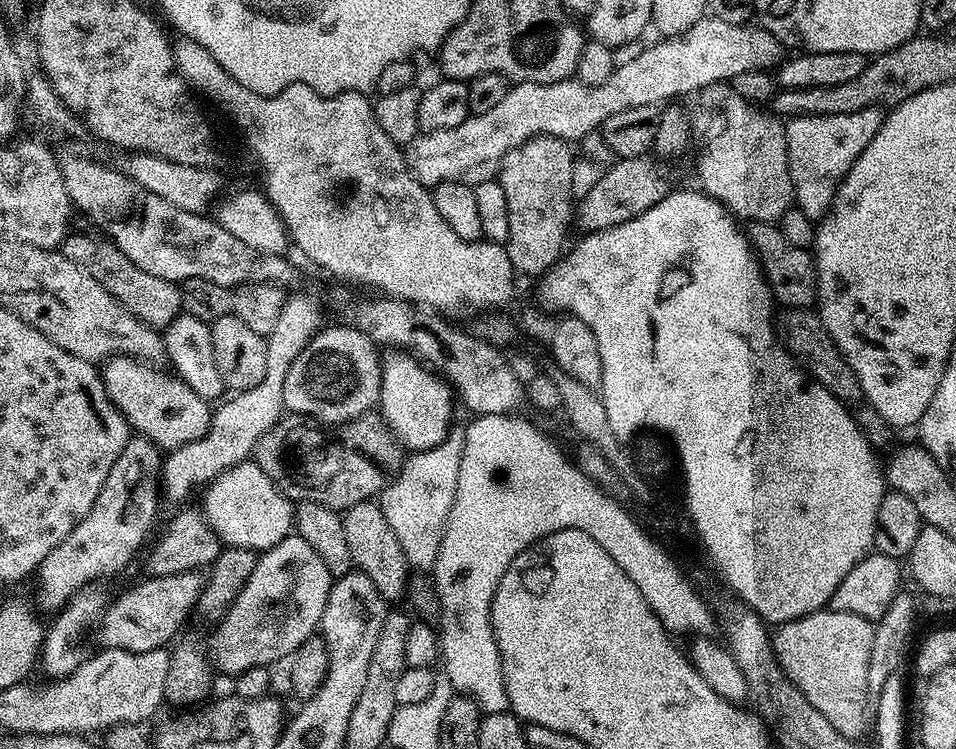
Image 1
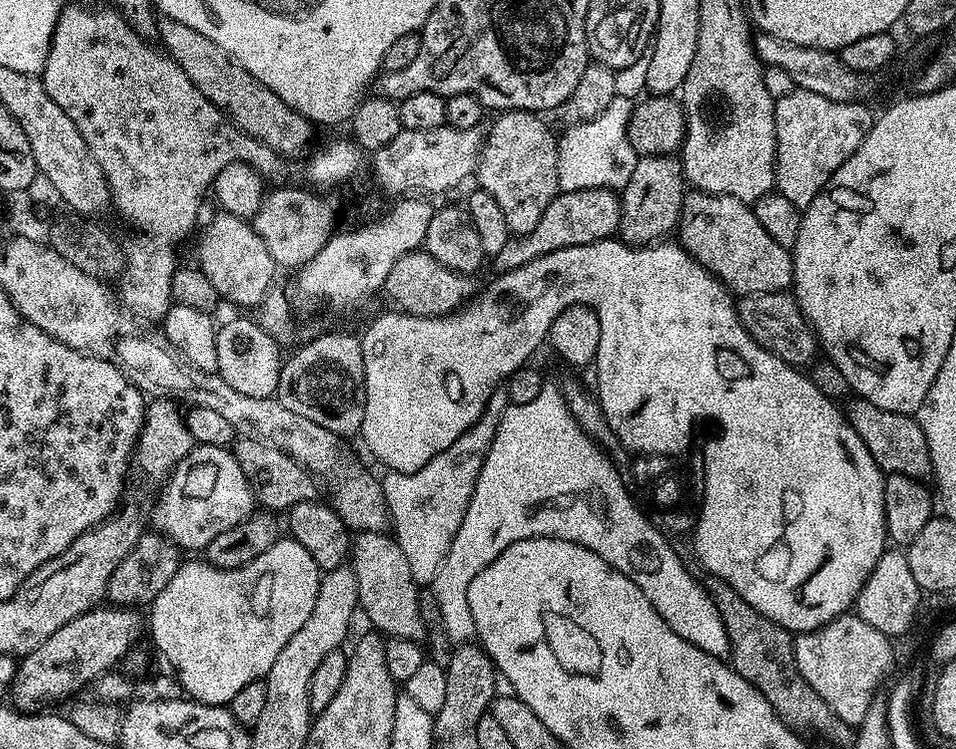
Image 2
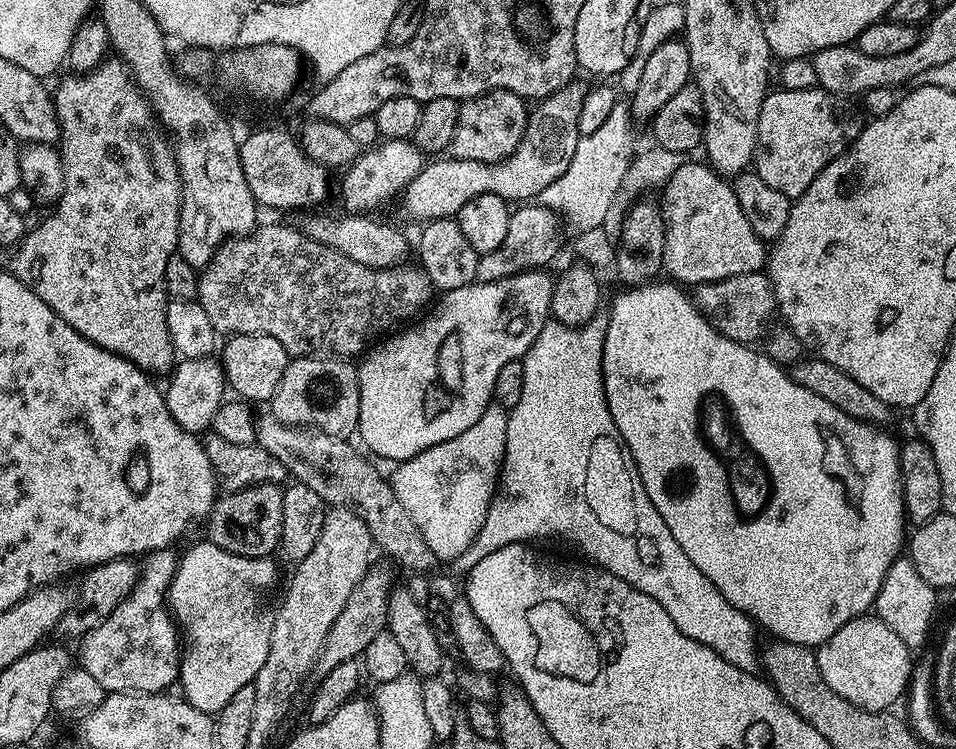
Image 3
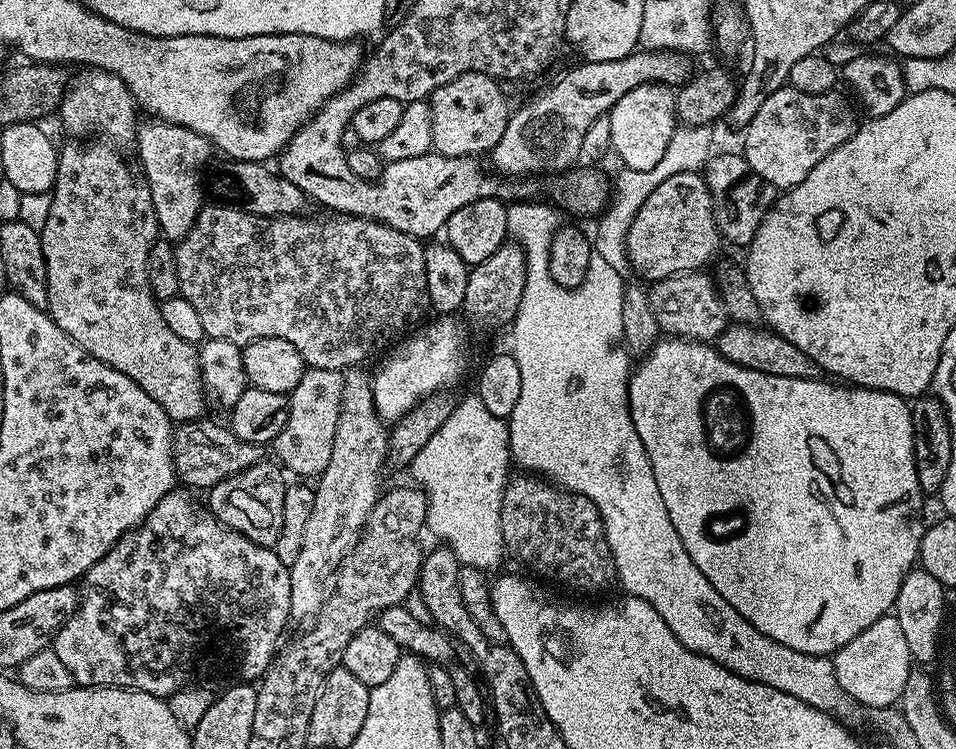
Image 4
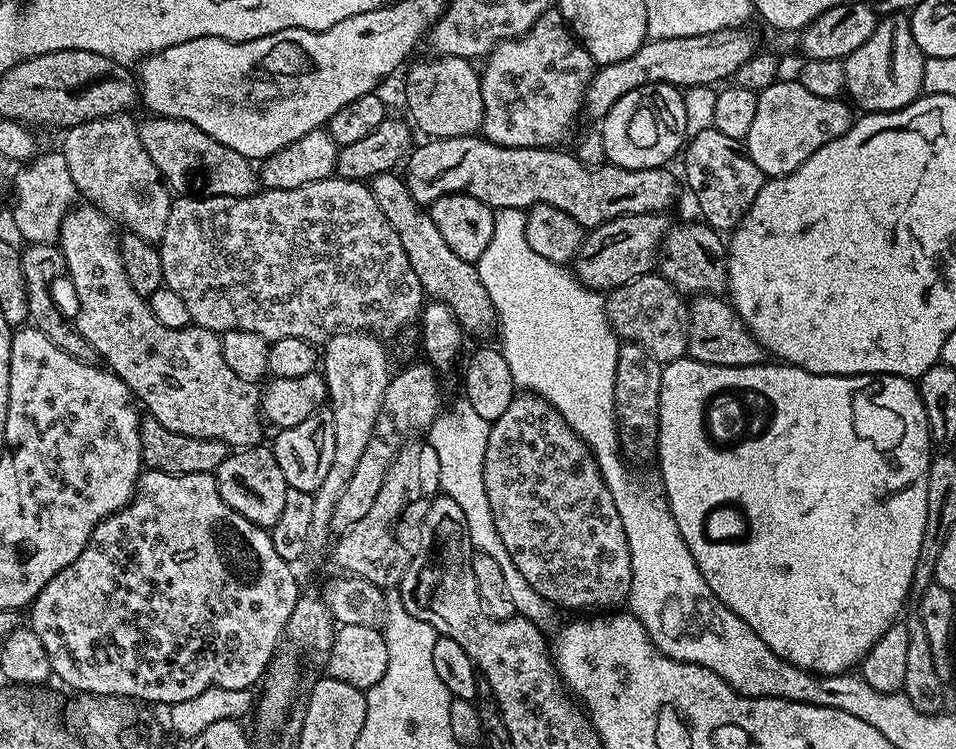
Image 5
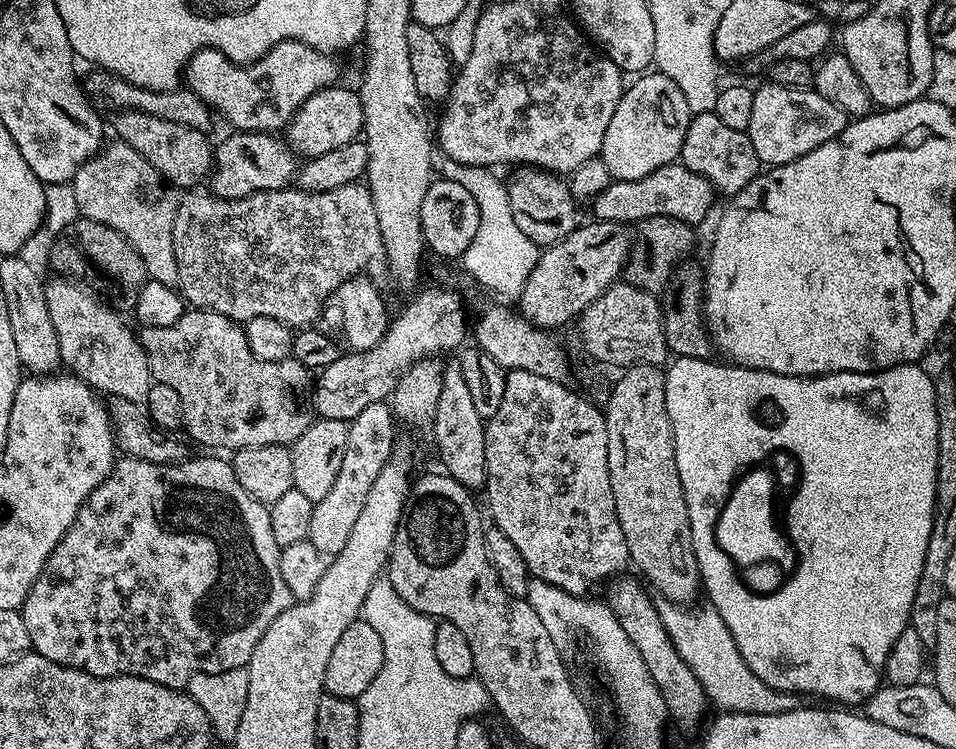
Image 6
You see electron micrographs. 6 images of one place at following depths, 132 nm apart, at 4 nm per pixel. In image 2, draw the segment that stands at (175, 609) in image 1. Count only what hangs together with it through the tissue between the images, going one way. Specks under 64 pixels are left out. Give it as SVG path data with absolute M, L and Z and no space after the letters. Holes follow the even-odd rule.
M97 606L92 611L66 622L62 630L54 630L42 646L38 646L32 652L27 652L17 663L16 673L12 679L10 700L21 712L35 713L45 706L52 706L55 700L62 700L66 696L72 696L80 692L88 683L99 681L100 677L111 673L116 663L123 661L130 650L137 647L136 639L146 628L146 620L139 616L136 608L122 608L119 606Z

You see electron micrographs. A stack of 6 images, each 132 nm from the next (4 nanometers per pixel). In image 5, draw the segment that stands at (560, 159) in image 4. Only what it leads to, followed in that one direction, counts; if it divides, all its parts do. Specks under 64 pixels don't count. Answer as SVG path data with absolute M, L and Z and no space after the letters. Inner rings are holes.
M727 28L721 32L711 32L701 36L683 36L682 38L666 38L665 40L649 39L630 58L622 62L605 64L597 67L590 86L584 95L583 111L603 121L611 107L620 98L625 97L635 88L647 84L672 84L680 90L716 86L719 80L735 77L738 66L746 62L754 54L752 40L744 30Z

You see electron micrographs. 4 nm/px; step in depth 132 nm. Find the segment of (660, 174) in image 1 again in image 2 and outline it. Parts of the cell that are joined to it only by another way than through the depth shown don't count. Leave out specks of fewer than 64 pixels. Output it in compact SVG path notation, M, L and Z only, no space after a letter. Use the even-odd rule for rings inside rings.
M613 189L559 191L542 214L542 218L538 218L538 226L534 226L534 230L524 236L512 236L506 246L502 246L502 250L498 250L498 254L491 257L490 264L497 268L497 273L512 272L518 266L526 266L526 262L534 262L534 258L542 258L554 250L607 240L615 237L619 230L620 197Z

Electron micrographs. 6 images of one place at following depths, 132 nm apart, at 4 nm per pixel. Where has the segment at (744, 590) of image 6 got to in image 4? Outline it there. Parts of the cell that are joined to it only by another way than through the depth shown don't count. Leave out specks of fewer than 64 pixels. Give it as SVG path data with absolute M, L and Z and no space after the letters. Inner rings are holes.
M660 338L650 351L643 353L640 365L631 369L628 377L628 409L646 446L650 466L654 470L654 482L658 482L658 494L666 502L666 514L686 546L686 554L706 574L710 586L750 622L766 638L790 646L802 654L831 657L878 618L893 611L902 578L917 567L920 540L924 537L925 521L920 521L918 472L914 470L914 438L912 437L912 410L909 401L902 396L885 392L882 388L845 386L840 382L828 385L824 378L778 378L774 374L762 374L730 362L721 356L708 342Z

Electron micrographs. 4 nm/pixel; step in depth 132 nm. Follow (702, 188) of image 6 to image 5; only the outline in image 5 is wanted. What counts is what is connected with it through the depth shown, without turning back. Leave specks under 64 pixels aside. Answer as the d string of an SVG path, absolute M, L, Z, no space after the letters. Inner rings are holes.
M461 138L459 140L434 140L429 139L428 144L413 147L407 161L406 179L408 182L408 189L410 194L415 198L419 204L430 206L438 198L442 198L446 194L458 194L464 192L470 198L478 198L478 202L482 202L486 206L491 208L518 208L521 210L527 210L536 204L545 204L546 206L554 206L558 210L562 210L566 214L570 214L570 218L574 218L574 222L578 222L580 227L585 230L591 230L602 226L606 222L610 222L614 218L626 218L627 216L633 216L634 214L650 214L651 212L658 212L661 214L667 213L668 207L676 200L676 195L679 194L680 188L682 192L682 184L679 179L676 180L668 173L667 167L658 167L652 169L622 169L613 166L605 166L602 168L587 168L582 166L582 162L578 162L578 158L575 154L568 150L553 150L550 148L507 148L506 146L498 146L497 144L491 144L488 140L483 138Z

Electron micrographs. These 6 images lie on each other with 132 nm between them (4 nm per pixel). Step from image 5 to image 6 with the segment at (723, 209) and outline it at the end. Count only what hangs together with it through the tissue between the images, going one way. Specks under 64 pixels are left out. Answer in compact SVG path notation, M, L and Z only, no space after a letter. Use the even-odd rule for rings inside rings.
M715 111L697 112L691 117L678 160L694 170L694 174L702 174L702 178L709 180L717 193L724 195L725 192L728 198L748 187L749 182L757 179L762 172L758 154L754 154L754 142L750 142L748 133L725 126Z

